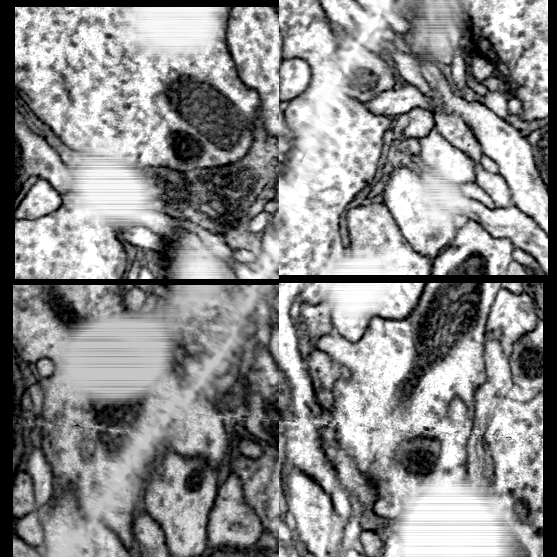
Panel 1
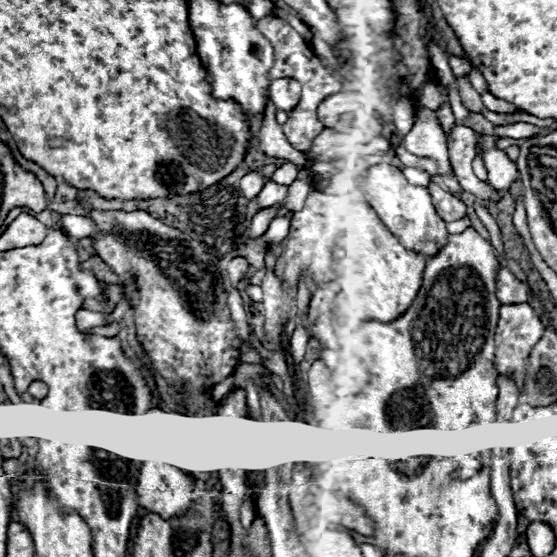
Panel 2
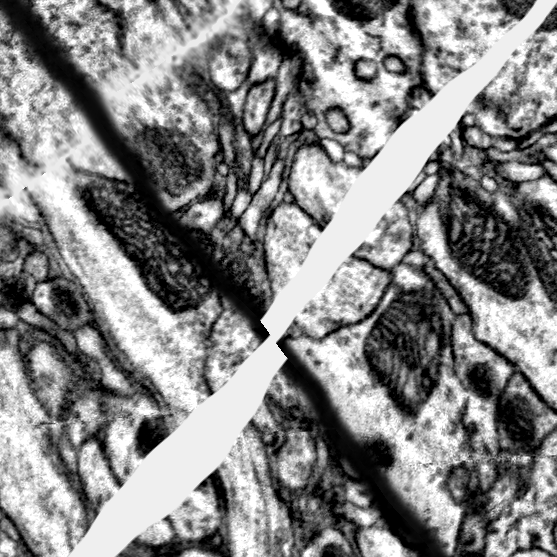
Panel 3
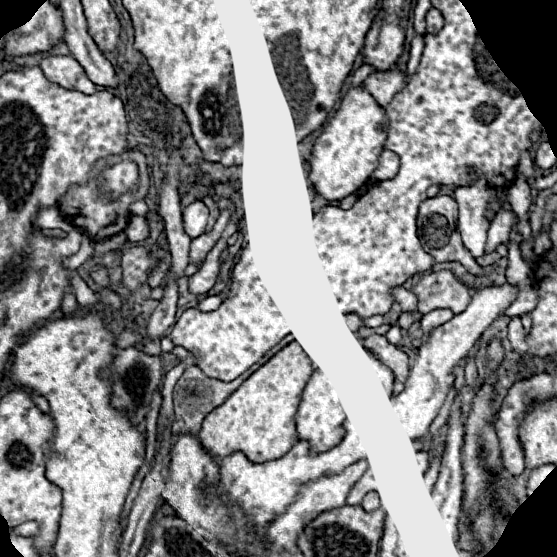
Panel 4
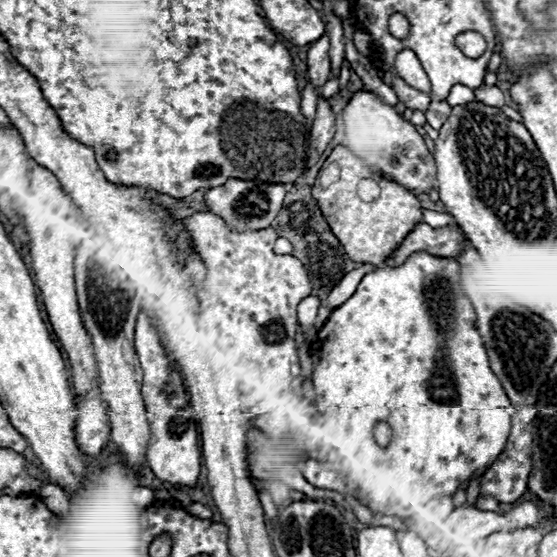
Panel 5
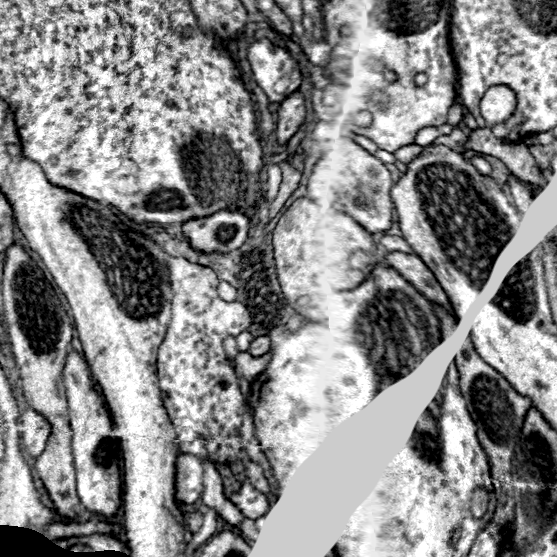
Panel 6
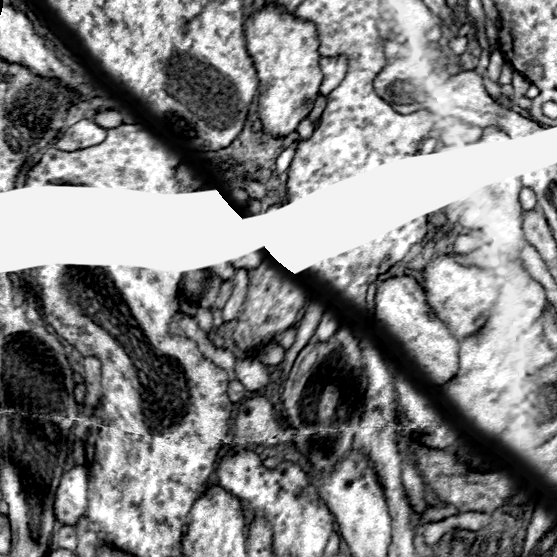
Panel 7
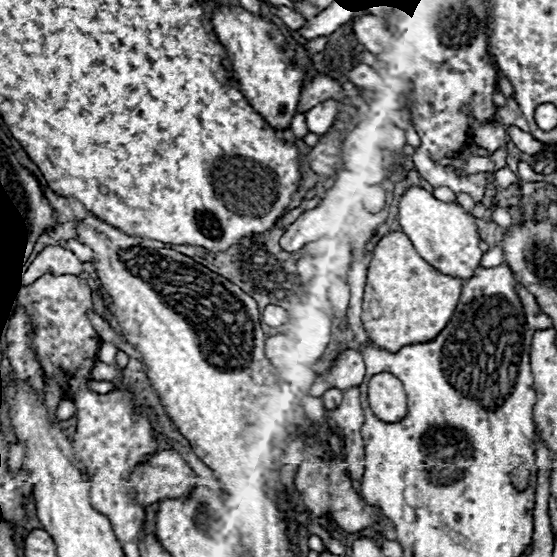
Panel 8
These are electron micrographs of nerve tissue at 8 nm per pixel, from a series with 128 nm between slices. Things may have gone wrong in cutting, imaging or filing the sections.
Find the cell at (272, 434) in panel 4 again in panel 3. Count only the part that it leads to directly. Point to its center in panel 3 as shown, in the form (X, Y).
(327, 294)

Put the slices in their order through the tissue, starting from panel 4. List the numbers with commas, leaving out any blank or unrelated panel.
4, 7, 1, 2, 8, 3, 6, 5

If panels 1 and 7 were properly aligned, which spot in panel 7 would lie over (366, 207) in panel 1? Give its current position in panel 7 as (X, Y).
(387, 277)

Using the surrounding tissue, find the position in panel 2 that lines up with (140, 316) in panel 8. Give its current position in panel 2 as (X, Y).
(109, 280)

